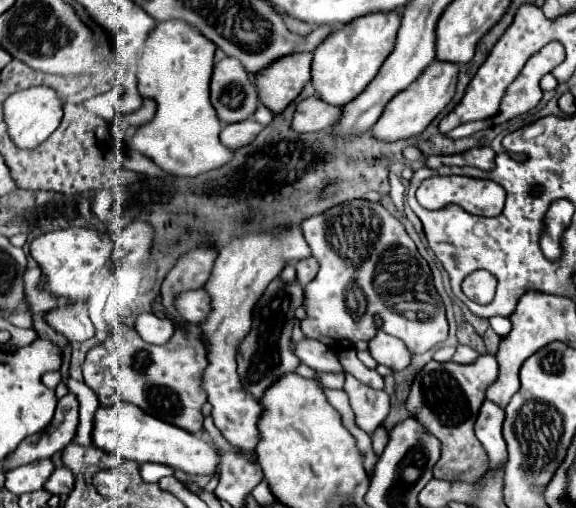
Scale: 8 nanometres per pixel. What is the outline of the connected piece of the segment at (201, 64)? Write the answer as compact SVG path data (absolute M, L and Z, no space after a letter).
M170 20L156 24L150 38L146 40L144 52L138 62L138 92L142 98L150 98L156 102L156 116L136 130L136 134L128 142L128 148L144 154L156 166L160 166L166 172L174 172L176 176L192 178L222 168L224 164L228 164L228 160L232 160L232 150L224 148L222 142L218 140L222 124L210 102L210 76L214 50L216 46L208 38L198 34L190 24L186 24L184 20Z

